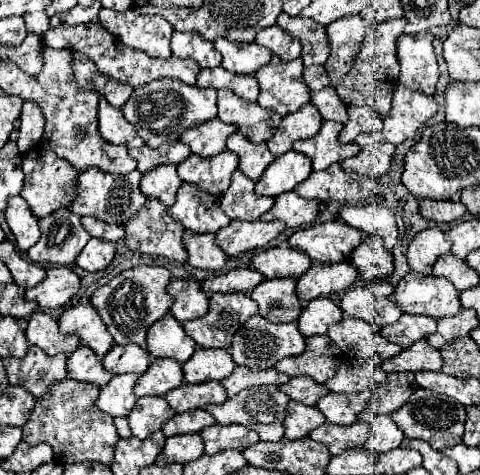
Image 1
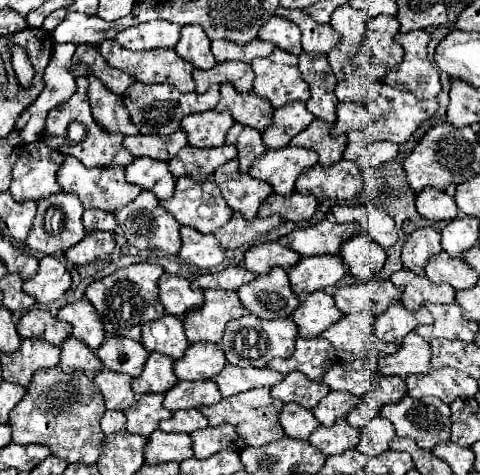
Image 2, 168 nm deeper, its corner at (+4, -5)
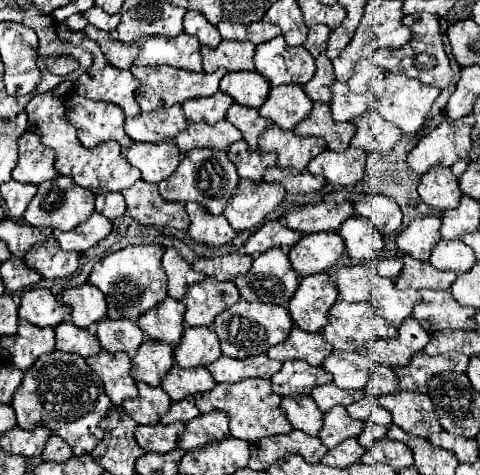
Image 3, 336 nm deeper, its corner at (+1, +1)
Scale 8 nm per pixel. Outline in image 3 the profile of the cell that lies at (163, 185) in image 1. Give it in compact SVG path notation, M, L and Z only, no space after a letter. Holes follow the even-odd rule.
M165 140L163 144L133 144L131 148L125 148L125 160L141 170L141 176L145 182L159 182L167 176L173 176L175 168L181 162L181 154L175 146L175 142Z

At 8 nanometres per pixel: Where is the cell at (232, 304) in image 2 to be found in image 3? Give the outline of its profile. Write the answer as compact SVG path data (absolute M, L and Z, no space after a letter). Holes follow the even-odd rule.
M205 278L203 282L193 284L183 298L187 306L185 324L191 328L195 326L211 328L215 316L223 312L227 306L237 304L237 300L241 300L241 296L233 282L217 282Z

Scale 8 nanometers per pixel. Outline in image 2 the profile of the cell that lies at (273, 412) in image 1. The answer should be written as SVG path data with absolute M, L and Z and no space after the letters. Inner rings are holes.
M254 388L248 392L240 392L236 396L222 398L220 402L216 402L212 406L200 406L198 410L208 418L210 426L220 426L224 422L232 424L246 446L266 446L274 440L284 438L284 430L278 422L278 414L280 414L282 406L284 406L282 402L276 402L270 396L270 388Z

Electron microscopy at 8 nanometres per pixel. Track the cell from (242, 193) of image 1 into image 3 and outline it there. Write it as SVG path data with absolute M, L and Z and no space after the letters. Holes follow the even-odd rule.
M239 140L235 144L231 144L229 152L227 152L229 160L235 164L237 174L241 180L251 180L253 184L259 184L263 180L263 174L267 168L275 166L275 154L257 154L257 152L249 152L247 142Z

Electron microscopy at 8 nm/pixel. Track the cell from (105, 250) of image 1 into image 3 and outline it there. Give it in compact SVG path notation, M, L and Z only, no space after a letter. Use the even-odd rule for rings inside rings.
M93 212L83 224L79 224L73 232L61 232L61 230L53 230L53 236L57 238L59 246L63 250L75 250L75 252L85 252L91 246L95 246L97 242L101 242L103 238L109 236L111 232L111 220L107 220L105 216Z

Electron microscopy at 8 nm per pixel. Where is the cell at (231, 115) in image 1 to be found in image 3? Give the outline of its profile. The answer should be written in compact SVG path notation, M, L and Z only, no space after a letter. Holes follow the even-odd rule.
M227 72L219 90L231 96L241 106L261 108L269 96L269 82L259 72Z

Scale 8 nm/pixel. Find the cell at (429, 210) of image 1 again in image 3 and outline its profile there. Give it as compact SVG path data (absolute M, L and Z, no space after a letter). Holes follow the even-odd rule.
M433 168L431 172L423 174L417 192L421 200L437 212L457 208L461 200L459 182L449 168Z

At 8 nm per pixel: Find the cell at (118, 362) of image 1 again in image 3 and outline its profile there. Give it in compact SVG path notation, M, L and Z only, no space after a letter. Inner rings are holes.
M101 320L95 326L95 336L99 338L101 348L109 354L125 352L129 356L135 356L135 352L143 344L143 332L131 320Z

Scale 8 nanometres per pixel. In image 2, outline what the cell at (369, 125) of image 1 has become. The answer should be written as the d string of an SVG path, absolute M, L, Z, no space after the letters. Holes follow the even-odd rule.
M338 102L336 104L336 122L332 124L332 136L346 134L350 130L362 130L372 122L370 112L354 102Z

